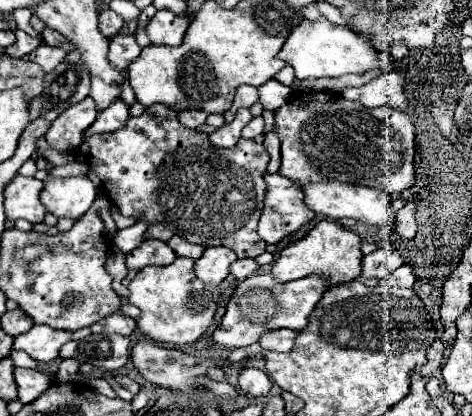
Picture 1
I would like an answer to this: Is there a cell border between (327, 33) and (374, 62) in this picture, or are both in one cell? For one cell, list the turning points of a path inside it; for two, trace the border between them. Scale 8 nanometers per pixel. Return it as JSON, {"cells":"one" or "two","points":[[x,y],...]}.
{"cells":"one","points":[[365,55]]}

